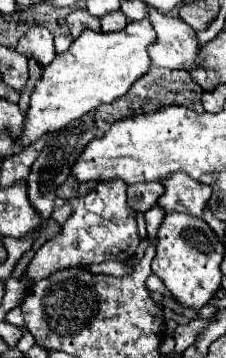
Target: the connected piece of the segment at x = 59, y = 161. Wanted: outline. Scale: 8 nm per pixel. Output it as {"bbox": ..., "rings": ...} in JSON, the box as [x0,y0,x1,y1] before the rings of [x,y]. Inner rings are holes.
{"bbox":[27,114,95,218],"rings":[[[87,114],[85,118],[71,122],[69,126],[49,134],[43,152],[39,154],[39,158],[35,160],[35,164],[31,166],[31,174],[27,178],[29,184],[29,200],[33,202],[35,210],[43,214],[43,218],[49,218],[53,212],[53,200],[55,200],[55,190],[59,184],[63,184],[73,168],[73,164],[77,162],[77,158],[81,156],[81,150],[85,150],[85,146],[95,138],[95,122],[93,122],[93,114]]]}

